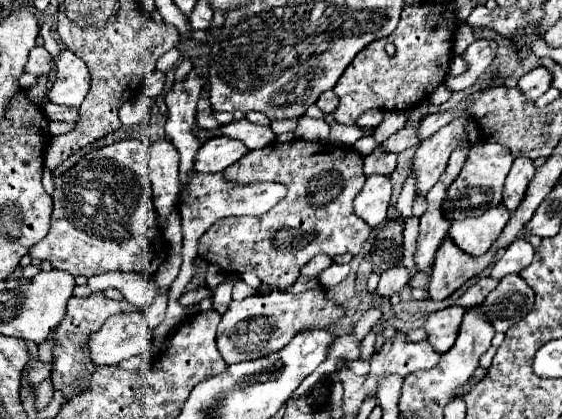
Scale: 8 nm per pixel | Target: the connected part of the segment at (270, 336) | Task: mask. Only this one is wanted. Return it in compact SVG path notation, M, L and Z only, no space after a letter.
M309 289L303 293L255 293L243 301L231 301L227 313L223 313L219 329L217 329L217 347L223 355L225 363L239 363L257 357L265 357L269 353L279 351L287 345L297 333L313 327L331 327L339 325L345 319L345 309L329 299L327 289Z

